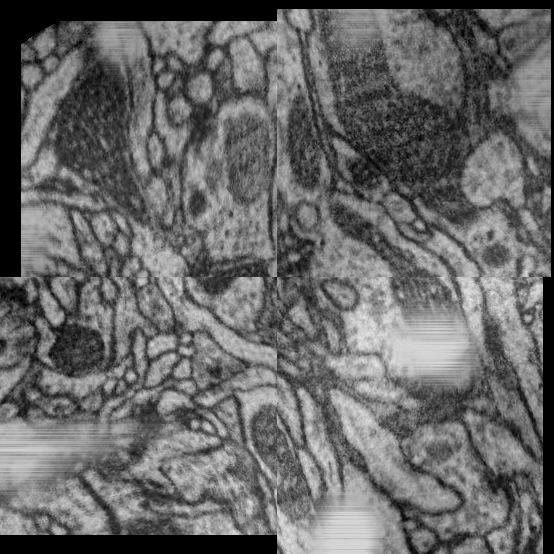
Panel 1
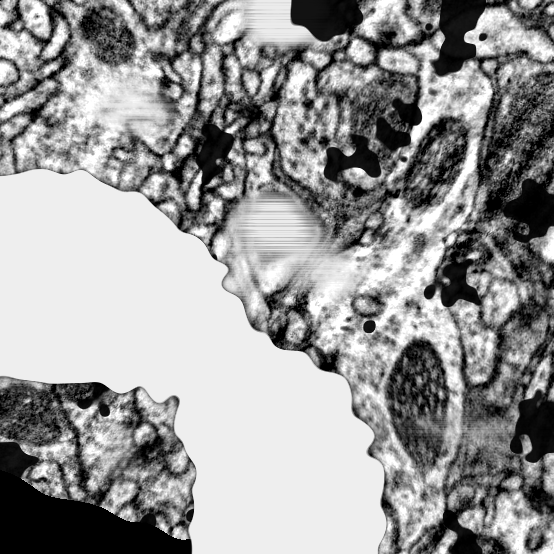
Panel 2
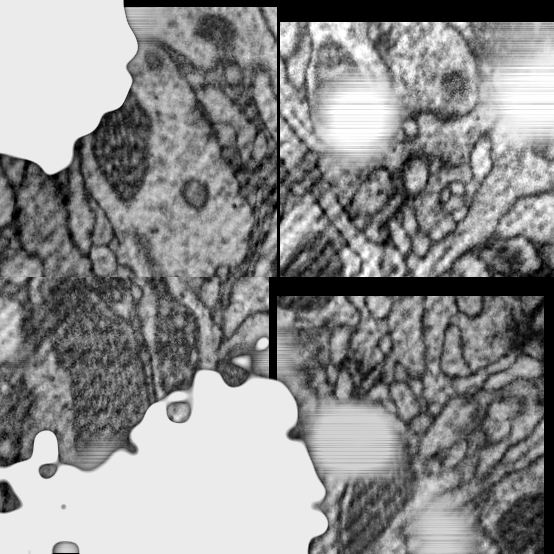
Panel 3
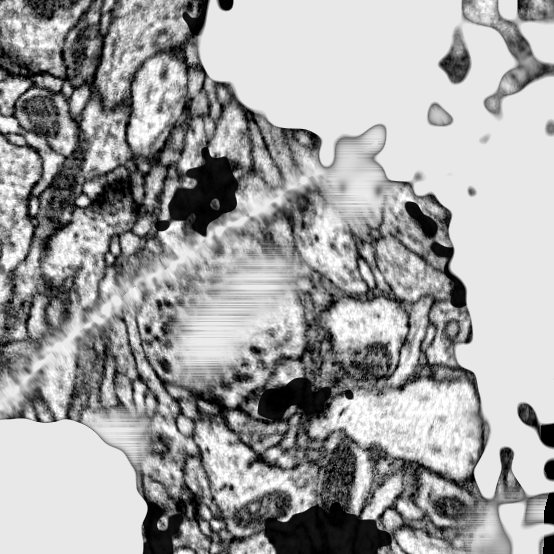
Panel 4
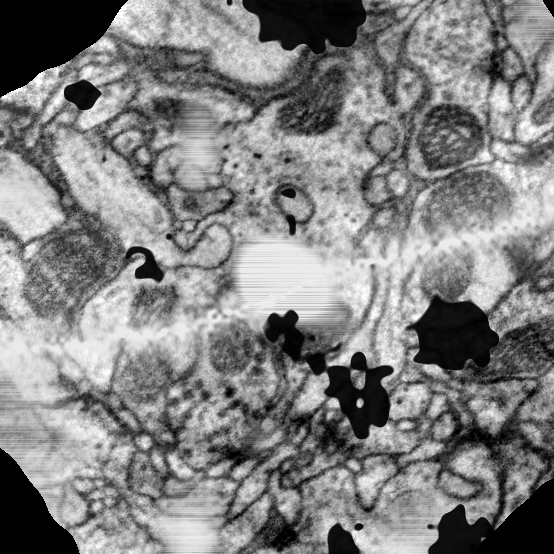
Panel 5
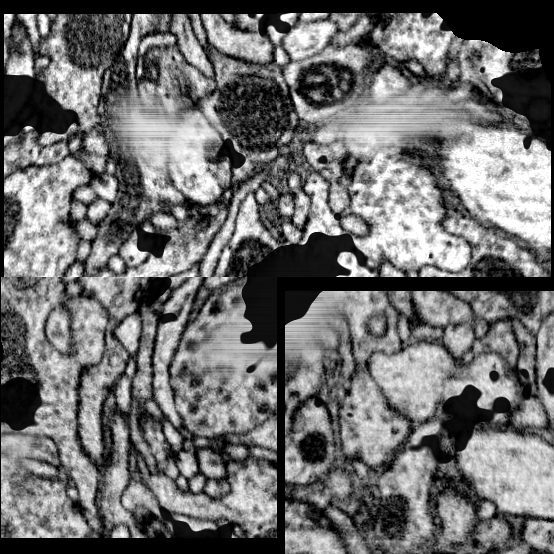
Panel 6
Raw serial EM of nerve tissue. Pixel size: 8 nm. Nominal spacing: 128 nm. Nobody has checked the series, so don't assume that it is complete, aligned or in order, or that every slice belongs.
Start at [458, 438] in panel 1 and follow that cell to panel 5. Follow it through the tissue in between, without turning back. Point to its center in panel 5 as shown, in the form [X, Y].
[450, 43]

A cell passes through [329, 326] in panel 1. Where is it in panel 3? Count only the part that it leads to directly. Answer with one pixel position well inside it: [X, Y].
[225, 136]

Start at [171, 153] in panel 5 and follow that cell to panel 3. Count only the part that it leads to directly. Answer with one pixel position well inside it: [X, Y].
[80, 223]

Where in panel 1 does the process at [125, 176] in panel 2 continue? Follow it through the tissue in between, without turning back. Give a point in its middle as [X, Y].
[64, 286]

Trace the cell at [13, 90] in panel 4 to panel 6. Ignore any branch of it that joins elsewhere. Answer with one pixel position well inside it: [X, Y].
[24, 153]

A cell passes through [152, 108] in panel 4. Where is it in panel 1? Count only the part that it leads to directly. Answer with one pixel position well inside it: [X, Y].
[275, 440]

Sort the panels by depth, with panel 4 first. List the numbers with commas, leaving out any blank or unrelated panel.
4, 6, 5, 2, 3, 1

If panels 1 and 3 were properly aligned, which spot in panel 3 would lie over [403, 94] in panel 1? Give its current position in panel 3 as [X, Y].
[72, 364]

